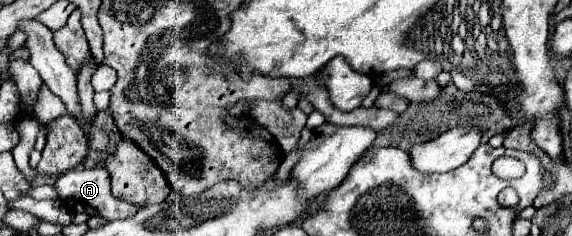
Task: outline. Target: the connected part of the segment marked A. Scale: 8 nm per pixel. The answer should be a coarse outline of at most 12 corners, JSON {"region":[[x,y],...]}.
{"region":[[102,166],[70,170],[54,182],[74,212],[106,220],[134,216],[136,206],[112,196]]}

